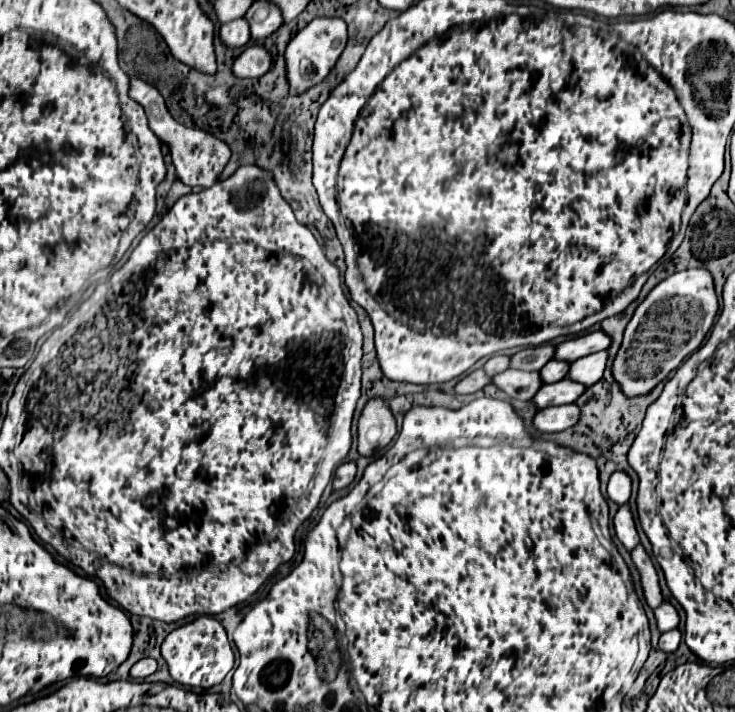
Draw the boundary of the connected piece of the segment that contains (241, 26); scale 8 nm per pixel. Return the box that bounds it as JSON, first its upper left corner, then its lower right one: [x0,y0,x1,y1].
[219,18,249,48]

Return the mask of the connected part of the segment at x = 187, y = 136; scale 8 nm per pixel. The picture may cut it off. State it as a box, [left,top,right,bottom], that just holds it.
[129,78,231,188]

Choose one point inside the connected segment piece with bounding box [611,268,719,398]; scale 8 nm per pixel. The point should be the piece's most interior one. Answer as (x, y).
(656, 348)

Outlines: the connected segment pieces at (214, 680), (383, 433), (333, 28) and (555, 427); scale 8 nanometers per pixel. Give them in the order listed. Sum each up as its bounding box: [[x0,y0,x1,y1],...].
[[161,616,233,688],[359,398,395,456],[285,18,347,94],[533,404,579,432]]

